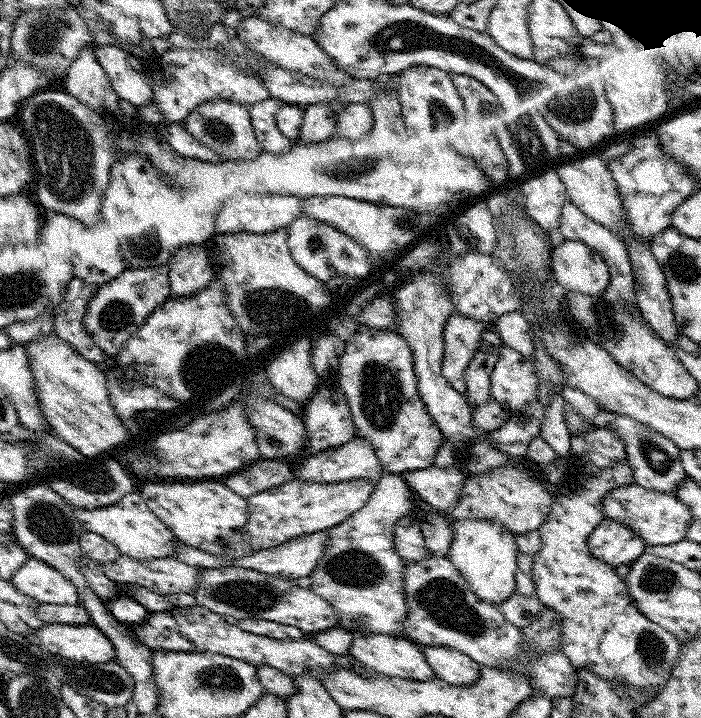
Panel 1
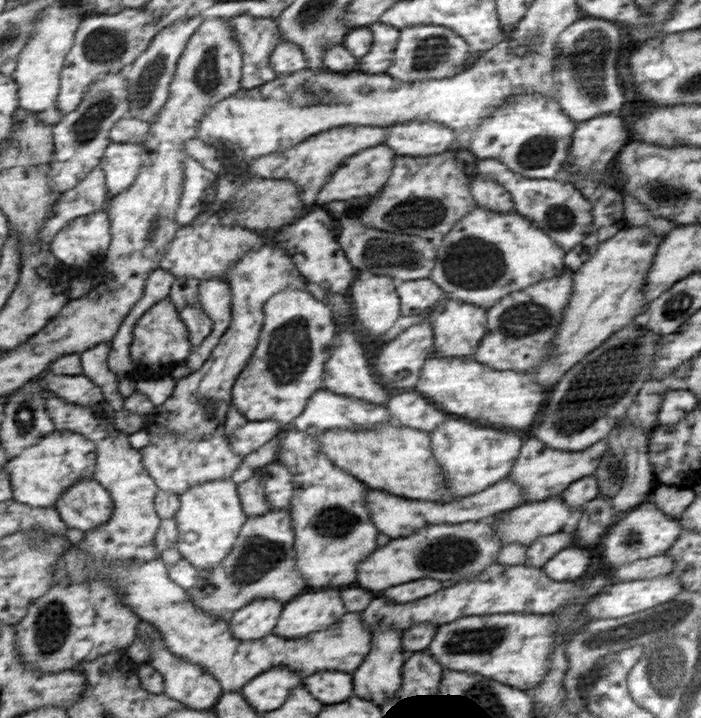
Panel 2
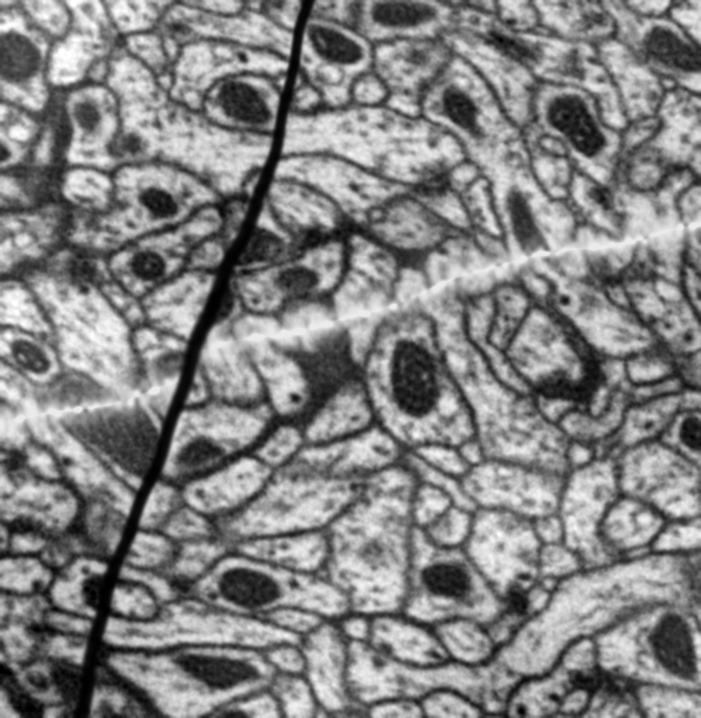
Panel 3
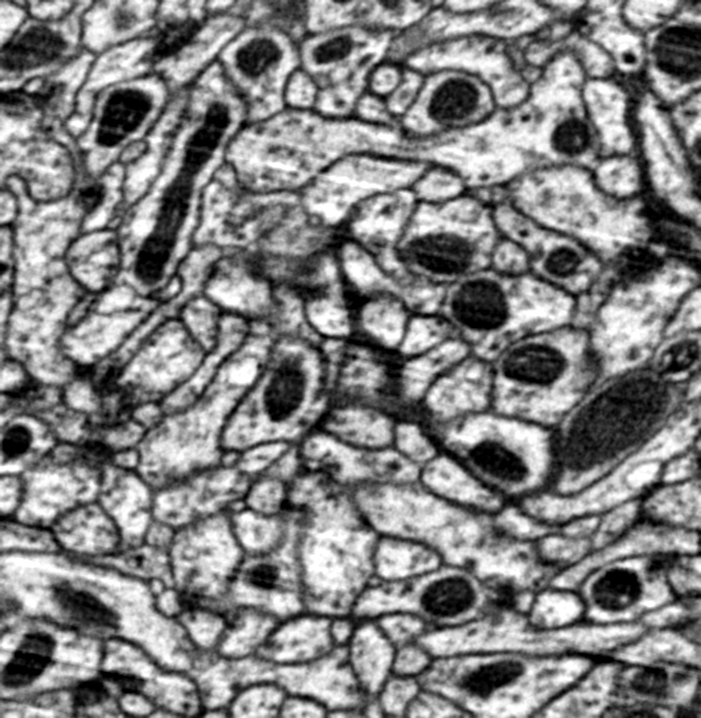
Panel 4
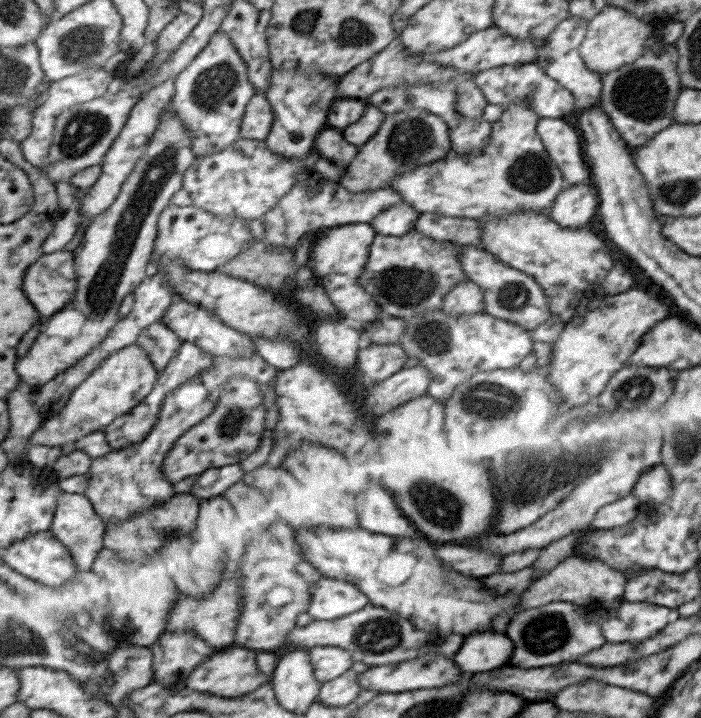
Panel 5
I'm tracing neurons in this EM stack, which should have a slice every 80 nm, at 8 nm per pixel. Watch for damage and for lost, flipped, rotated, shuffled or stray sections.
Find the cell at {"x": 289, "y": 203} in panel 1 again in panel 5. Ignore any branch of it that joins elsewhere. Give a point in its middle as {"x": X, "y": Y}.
{"x": 394, "y": 221}

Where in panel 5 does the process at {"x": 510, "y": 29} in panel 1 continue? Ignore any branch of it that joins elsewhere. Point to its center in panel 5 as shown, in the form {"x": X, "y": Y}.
{"x": 134, "y": 13}

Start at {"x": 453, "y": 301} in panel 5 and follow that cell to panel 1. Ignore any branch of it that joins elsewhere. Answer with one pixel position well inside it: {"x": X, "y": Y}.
{"x": 190, "y": 270}

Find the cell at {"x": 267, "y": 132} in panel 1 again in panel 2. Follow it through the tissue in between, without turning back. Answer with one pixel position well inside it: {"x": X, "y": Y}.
{"x": 378, "y": 60}

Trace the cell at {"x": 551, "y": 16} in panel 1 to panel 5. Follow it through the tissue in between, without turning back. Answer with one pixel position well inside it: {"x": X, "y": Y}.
{"x": 88, "y": 37}

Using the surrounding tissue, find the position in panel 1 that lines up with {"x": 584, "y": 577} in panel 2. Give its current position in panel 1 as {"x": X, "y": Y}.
{"x": 107, "y": 621}

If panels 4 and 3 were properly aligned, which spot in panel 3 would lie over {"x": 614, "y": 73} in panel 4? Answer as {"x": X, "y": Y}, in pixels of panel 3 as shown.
{"x": 83, "y": 85}

